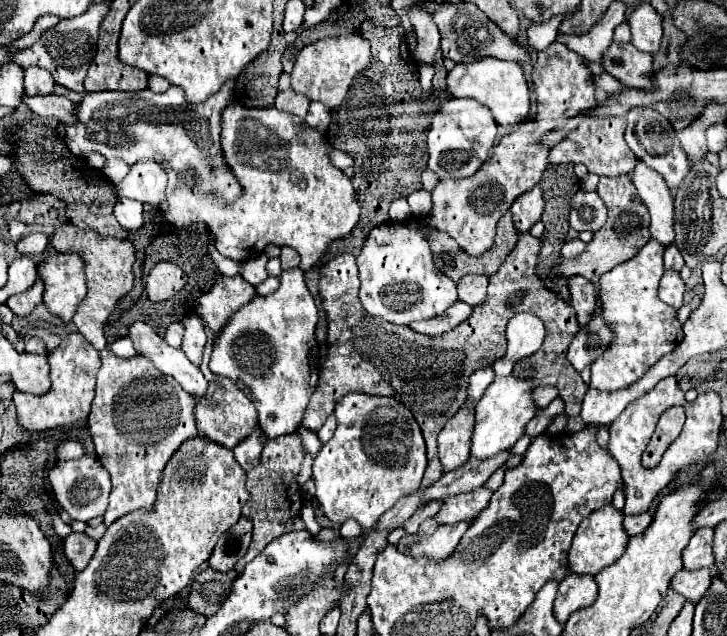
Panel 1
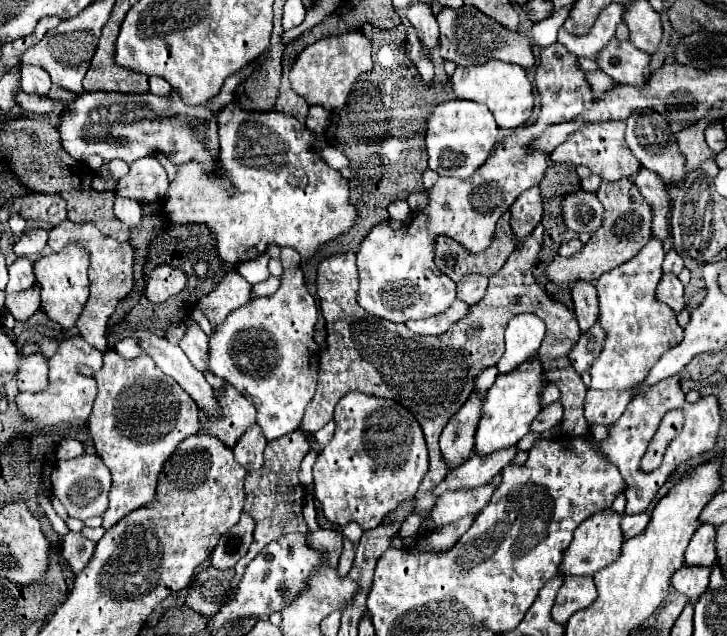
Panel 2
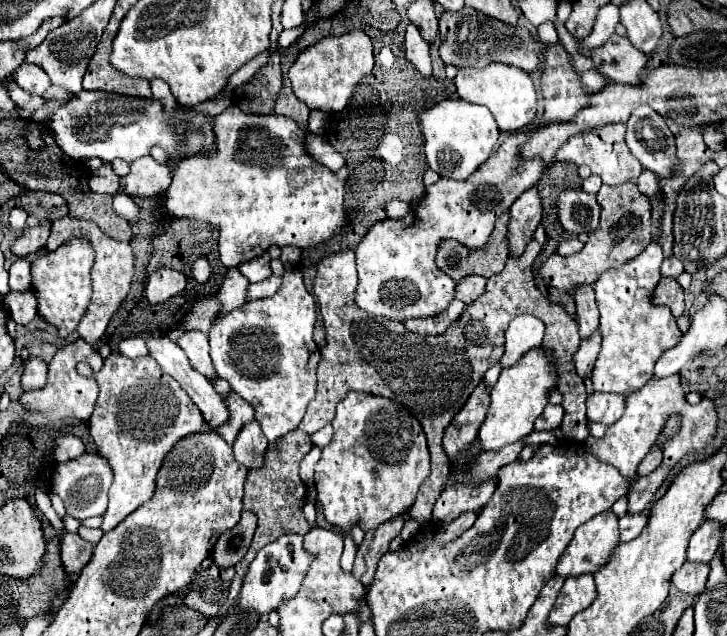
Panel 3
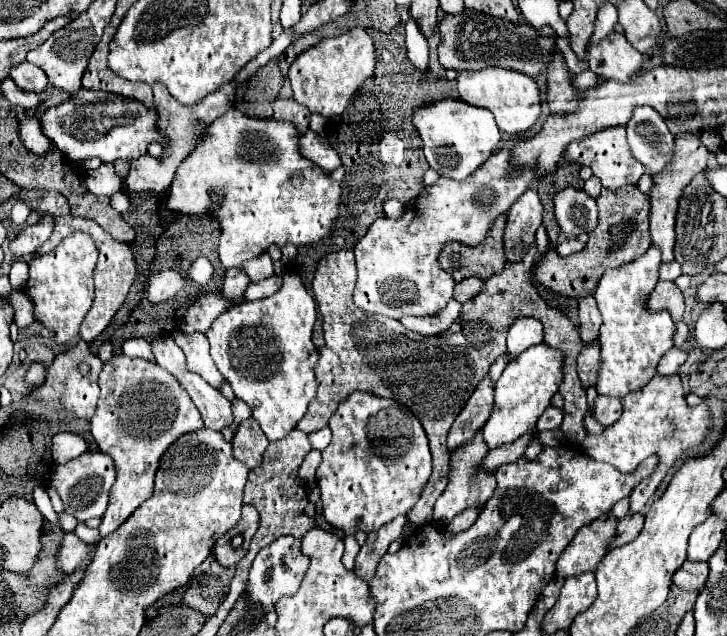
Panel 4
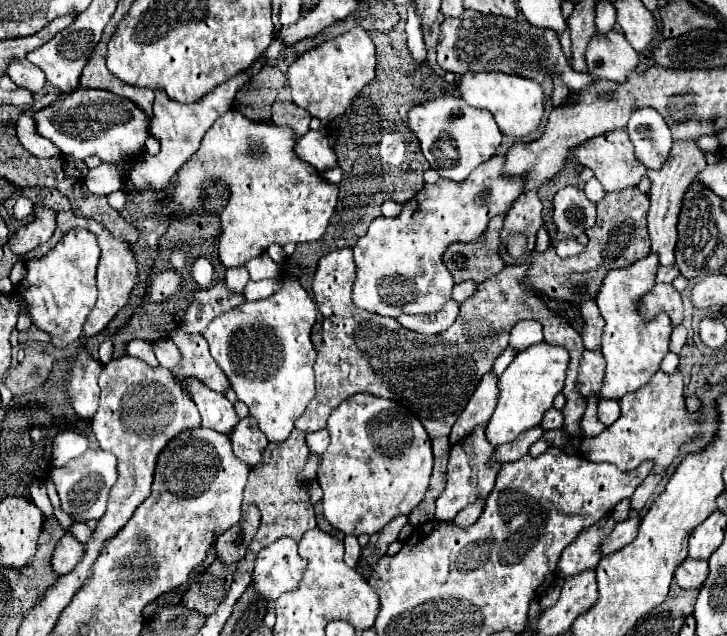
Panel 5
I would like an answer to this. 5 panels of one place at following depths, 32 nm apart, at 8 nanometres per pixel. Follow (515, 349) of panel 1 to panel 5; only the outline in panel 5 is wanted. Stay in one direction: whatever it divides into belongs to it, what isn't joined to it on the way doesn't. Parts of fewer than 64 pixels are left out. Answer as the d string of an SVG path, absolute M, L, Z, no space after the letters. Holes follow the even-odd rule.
M520 320L512 334L510 334L510 346L514 346L516 350L526 350L532 344L542 342L542 324L534 322L534 320Z

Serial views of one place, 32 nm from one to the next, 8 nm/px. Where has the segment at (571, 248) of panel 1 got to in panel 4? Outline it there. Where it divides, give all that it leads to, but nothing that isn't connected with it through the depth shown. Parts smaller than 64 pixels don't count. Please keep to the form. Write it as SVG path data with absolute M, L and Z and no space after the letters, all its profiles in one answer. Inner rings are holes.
M570 238L570 240L560 242L560 244L556 246L556 252L558 252L560 256L570 256L570 254L574 254L574 252L580 252L582 246L584 246L582 242L578 242L576 238Z

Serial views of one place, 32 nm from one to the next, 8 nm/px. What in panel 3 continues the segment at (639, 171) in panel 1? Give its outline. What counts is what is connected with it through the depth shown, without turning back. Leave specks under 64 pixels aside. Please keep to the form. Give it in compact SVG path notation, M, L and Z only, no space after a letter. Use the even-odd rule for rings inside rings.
M648 170L642 172L640 178L638 178L638 182L636 182L636 186L638 186L638 190L640 190L644 196L650 198L650 202L658 200L658 180L656 180L656 174L652 174L652 172L648 172Z

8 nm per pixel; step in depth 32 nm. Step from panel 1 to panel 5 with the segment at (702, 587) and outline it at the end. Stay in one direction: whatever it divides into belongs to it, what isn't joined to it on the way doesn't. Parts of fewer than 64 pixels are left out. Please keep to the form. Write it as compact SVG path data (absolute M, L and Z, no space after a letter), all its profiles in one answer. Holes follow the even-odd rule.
M686 558L684 564L676 568L674 580L680 588L700 588L708 576L708 562L706 560L692 560Z

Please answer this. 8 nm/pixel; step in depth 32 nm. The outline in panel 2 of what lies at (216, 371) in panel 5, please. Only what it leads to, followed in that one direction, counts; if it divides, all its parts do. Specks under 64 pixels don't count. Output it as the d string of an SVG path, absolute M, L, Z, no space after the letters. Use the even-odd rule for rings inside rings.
M190 324L184 338L180 340L180 348L190 358L192 366L200 372L210 372L208 368L208 336L200 330L200 326Z

